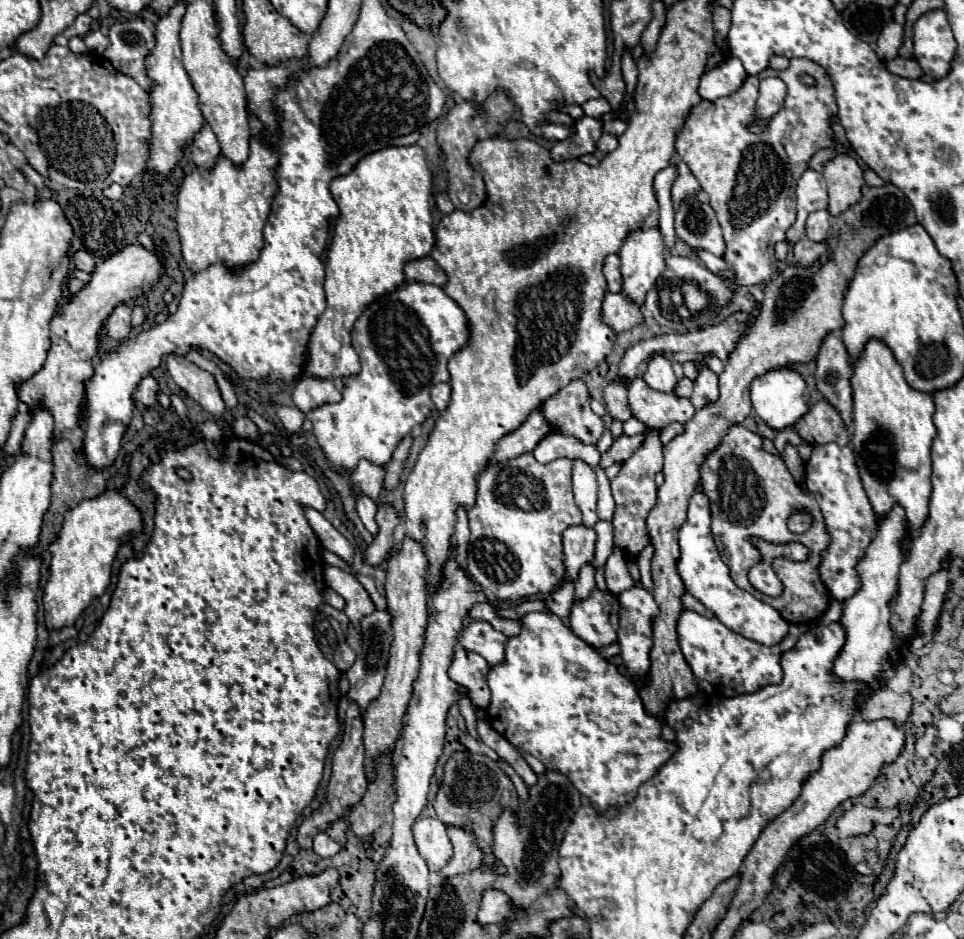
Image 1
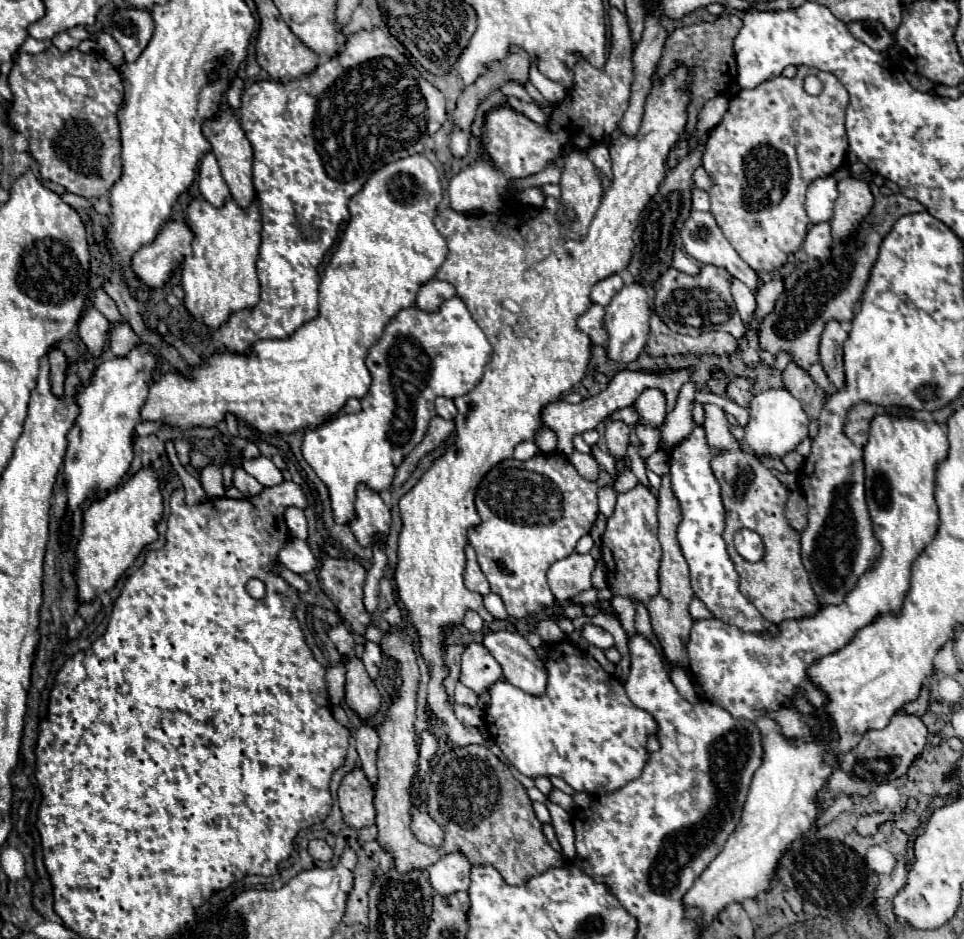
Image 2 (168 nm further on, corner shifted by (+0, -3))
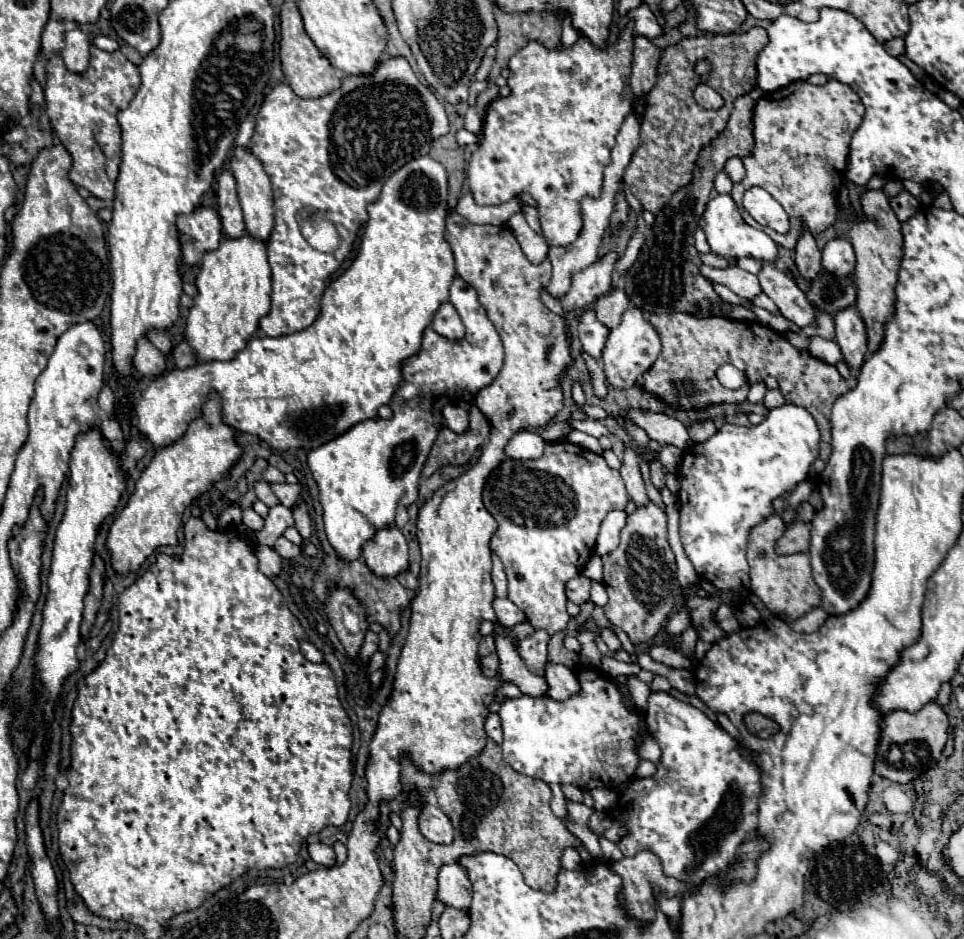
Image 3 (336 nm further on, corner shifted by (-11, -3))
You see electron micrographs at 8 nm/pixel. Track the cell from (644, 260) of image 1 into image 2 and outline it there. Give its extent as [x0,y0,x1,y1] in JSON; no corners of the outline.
[603,282,649,364]

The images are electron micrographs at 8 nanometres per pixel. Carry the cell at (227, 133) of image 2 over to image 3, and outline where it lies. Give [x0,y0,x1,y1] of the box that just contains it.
[230,146,274,240]

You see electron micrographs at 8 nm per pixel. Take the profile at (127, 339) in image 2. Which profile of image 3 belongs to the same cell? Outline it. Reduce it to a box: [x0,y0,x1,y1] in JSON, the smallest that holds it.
[132,338,166,376]

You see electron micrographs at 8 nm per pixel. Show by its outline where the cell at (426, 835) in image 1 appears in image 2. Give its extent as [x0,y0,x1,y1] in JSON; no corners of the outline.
[411,812,443,846]

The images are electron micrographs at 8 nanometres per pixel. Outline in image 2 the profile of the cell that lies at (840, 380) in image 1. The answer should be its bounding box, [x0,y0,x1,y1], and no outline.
[821,320,847,388]

